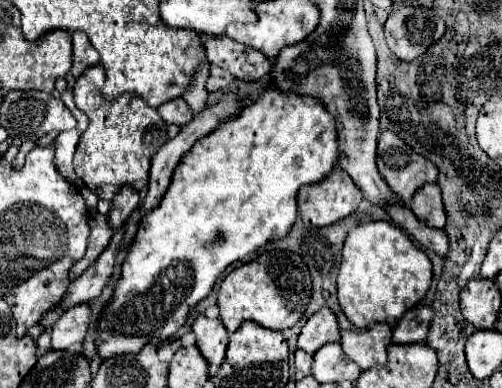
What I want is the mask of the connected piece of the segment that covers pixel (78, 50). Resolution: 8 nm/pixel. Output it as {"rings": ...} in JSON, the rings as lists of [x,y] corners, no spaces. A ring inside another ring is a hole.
{"rings":[[[75,31],[71,37],[73,37],[73,69],[71,69],[71,75],[77,79],[85,69],[99,65],[99,53],[93,49],[93,45],[85,37],[85,33]]]}

